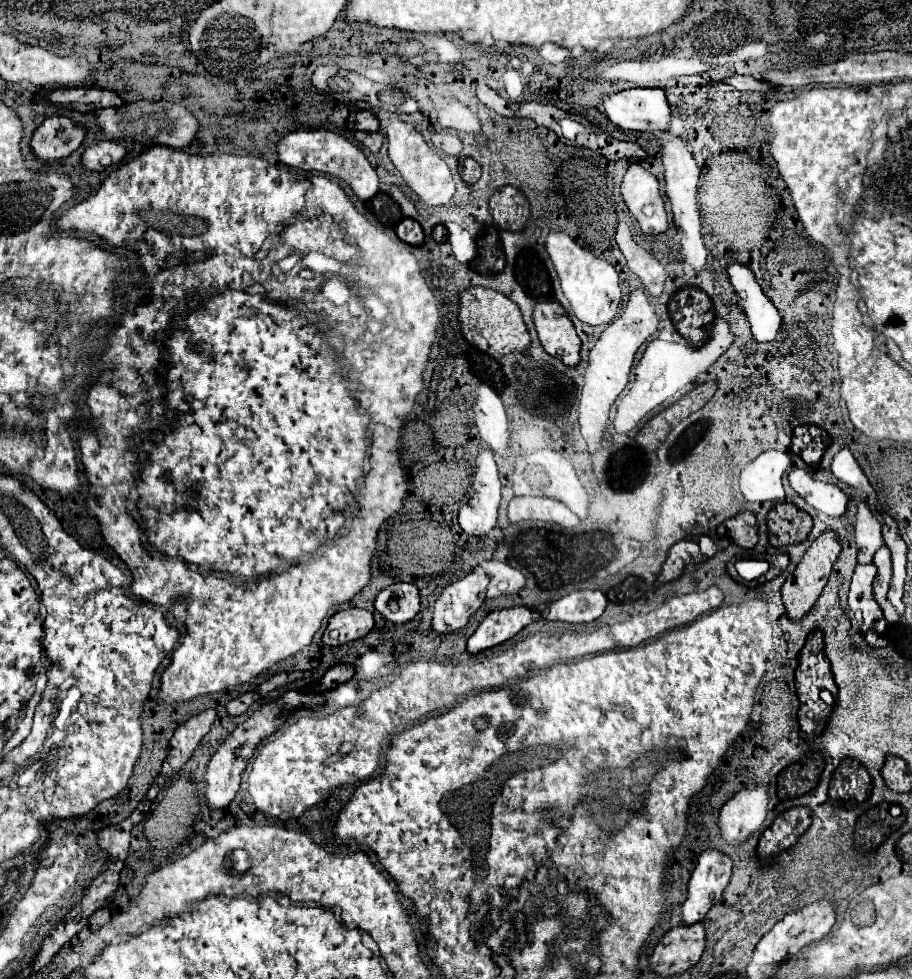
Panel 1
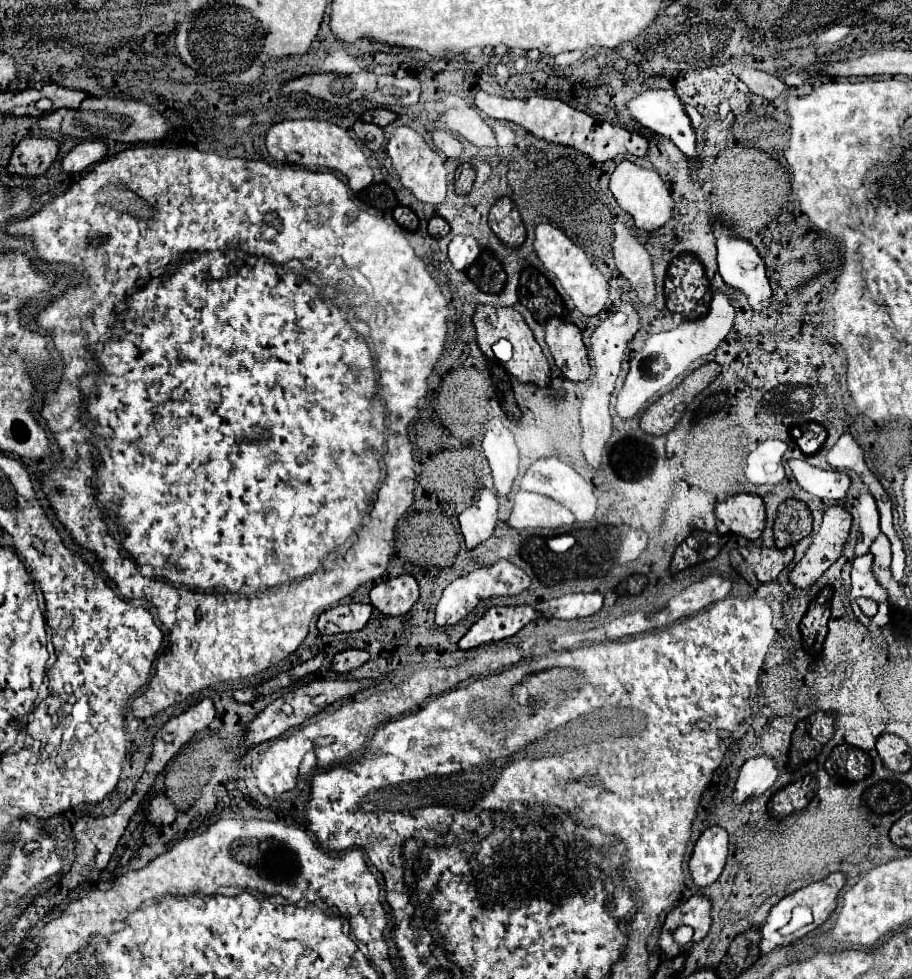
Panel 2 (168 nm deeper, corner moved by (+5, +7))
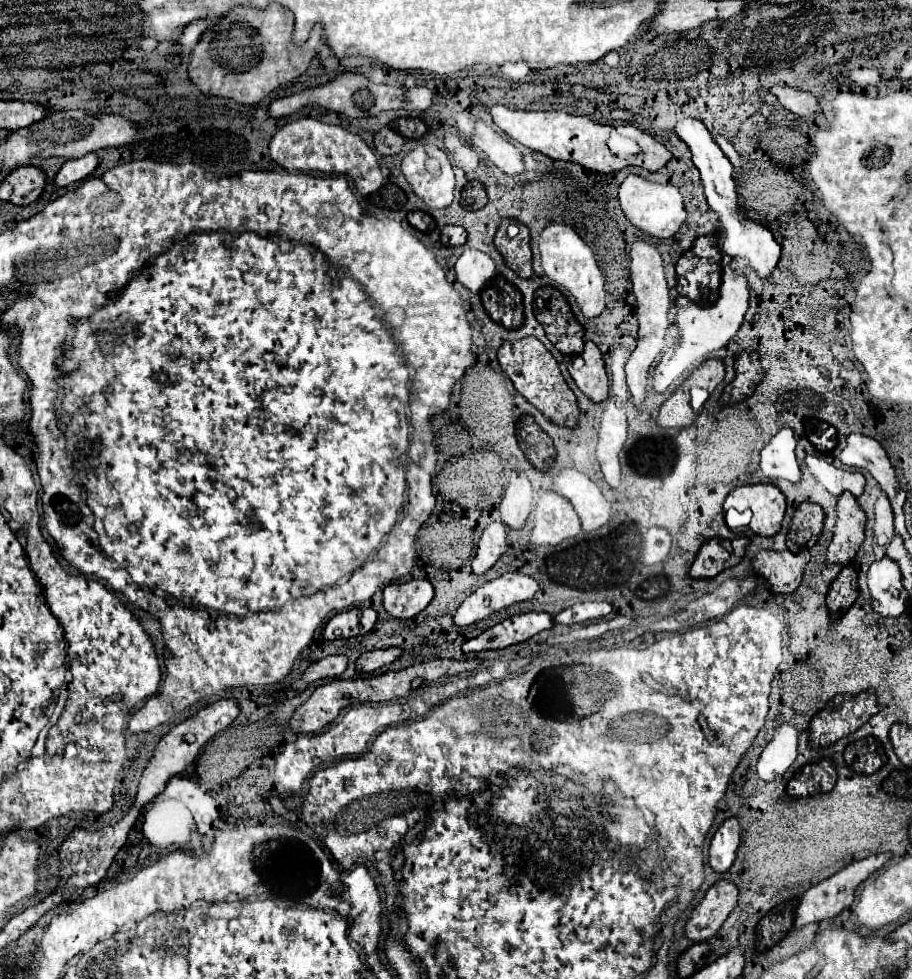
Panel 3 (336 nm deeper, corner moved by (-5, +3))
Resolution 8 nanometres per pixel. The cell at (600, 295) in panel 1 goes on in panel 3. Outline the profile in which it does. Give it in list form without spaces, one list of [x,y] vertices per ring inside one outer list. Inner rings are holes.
[[[558,223],[548,225],[540,233],[538,245],[540,245],[544,273],[550,279],[554,279],[556,283],[560,283],[562,287],[566,287],[576,297],[576,301],[586,317],[598,317],[606,307],[606,289],[604,289],[606,281],[604,281],[602,271],[598,269],[596,259],[592,257],[592,249],[580,239],[580,235],[572,227],[558,225]]]

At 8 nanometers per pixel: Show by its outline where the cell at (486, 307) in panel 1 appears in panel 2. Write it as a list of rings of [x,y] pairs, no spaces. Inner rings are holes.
[[[482,305],[478,307],[476,315],[474,315],[474,327],[476,327],[476,335],[478,335],[478,345],[484,351],[484,355],[488,359],[492,359],[492,345],[498,339],[508,339],[514,345],[514,357],[510,359],[510,363],[506,365],[506,371],[518,381],[518,383],[534,383],[538,387],[548,387],[552,373],[550,373],[550,365],[544,357],[542,361],[542,349],[540,345],[534,341],[532,331],[528,329],[528,325],[524,323],[522,315],[516,309],[504,309],[504,307],[492,307],[492,305]]]

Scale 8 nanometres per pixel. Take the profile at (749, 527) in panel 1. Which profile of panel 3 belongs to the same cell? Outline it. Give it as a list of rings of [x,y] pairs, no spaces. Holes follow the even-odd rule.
[[[742,485],[734,489],[726,501],[724,511],[734,507],[736,511],[752,511],[750,529],[758,535],[772,537],[778,533],[784,511],[786,511],[786,497],[774,485]]]

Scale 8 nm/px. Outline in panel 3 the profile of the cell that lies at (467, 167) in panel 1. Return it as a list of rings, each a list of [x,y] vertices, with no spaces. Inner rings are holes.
[[[472,181],[466,189],[464,189],[464,199],[462,199],[462,205],[470,211],[476,211],[476,209],[482,209],[486,205],[488,197],[486,197],[486,189],[484,185],[480,185],[478,181]]]

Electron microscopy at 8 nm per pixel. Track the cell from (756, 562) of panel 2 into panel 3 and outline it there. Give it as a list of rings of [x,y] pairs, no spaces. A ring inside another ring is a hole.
[[[758,551],[752,557],[752,567],[756,573],[766,577],[772,593],[792,593],[802,581],[804,563],[810,561],[810,553],[790,553],[790,551]]]

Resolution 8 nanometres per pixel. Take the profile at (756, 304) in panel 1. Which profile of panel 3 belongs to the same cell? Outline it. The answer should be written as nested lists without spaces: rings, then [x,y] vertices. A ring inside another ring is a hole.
[[[684,117],[682,121],[676,123],[674,133],[688,145],[688,149],[692,153],[692,161],[694,161],[696,169],[700,171],[700,179],[704,185],[708,205],[714,213],[718,213],[720,225],[724,229],[724,243],[722,243],[724,253],[730,257],[740,257],[748,267],[752,267],[758,273],[760,279],[770,279],[780,261],[780,245],[774,241],[772,233],[766,227],[762,227],[754,221],[748,221],[744,217],[744,213],[740,211],[736,185],[732,179],[732,175],[734,175],[732,163],[726,159],[726,155],[716,145],[716,141],[712,139],[712,135],[708,133],[708,129],[704,127],[704,123],[700,119]]]

